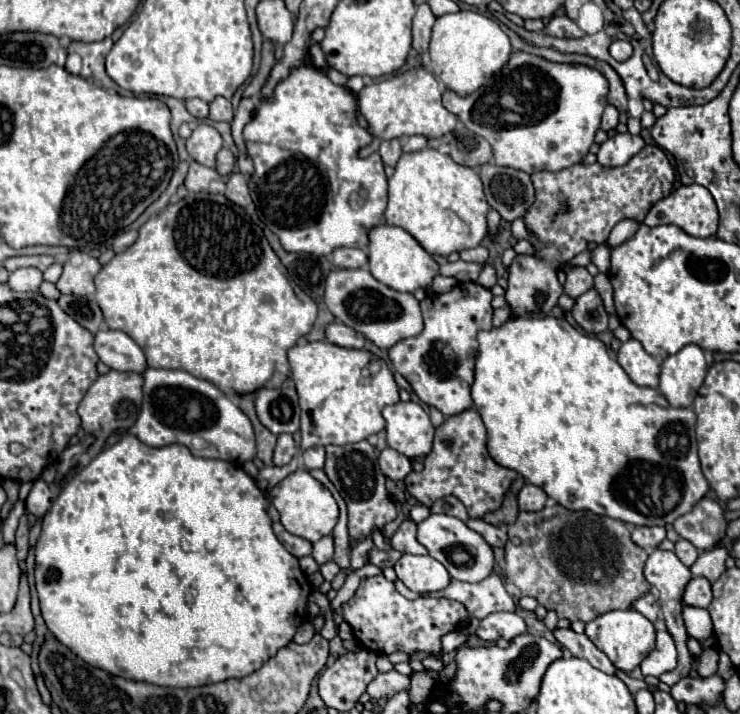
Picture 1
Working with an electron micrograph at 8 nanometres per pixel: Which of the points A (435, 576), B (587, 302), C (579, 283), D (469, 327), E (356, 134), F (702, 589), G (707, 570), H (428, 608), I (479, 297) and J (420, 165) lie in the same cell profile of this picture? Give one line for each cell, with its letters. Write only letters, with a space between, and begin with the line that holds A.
A
B
C
D I
E
F
G
H
J

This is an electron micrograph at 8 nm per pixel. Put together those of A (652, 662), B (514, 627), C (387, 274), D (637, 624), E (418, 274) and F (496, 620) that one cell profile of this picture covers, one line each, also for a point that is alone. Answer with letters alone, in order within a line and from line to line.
A
B F
C E
D

